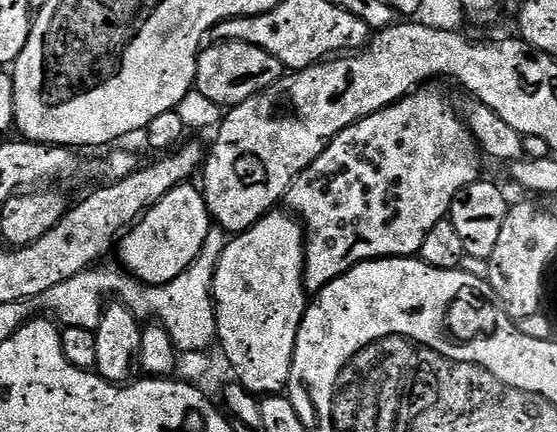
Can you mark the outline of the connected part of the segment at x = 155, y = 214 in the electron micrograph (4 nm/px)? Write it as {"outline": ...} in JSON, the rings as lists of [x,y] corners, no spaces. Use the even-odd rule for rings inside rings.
{"outline":[[[194,184],[177,186],[127,229],[116,254],[122,257],[123,264],[139,278],[139,283],[163,286],[166,282],[176,280],[176,276],[180,276],[180,272],[187,270],[196,260],[204,248],[204,240],[211,225],[210,210],[201,189]]]}

